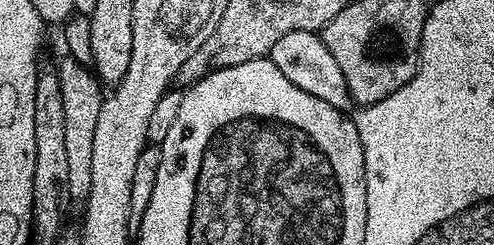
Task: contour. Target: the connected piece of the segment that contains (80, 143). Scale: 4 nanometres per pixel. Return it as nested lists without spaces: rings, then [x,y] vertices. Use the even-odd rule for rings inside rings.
[[[69,56],[63,58],[56,67],[63,95],[64,147],[67,153],[69,194],[73,201],[82,202],[91,188],[93,137],[96,135],[96,123],[100,116],[104,92],[101,92],[101,83],[87,65]]]

